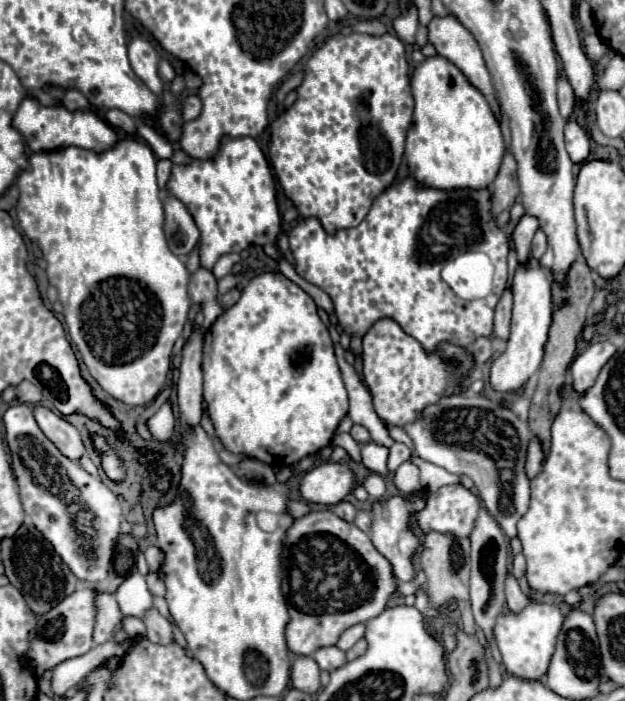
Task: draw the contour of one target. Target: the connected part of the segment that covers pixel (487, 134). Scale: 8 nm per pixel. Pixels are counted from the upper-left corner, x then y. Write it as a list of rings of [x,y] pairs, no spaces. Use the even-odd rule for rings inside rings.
[[[428,57],[412,75],[414,117],[406,135],[406,163],[420,187],[440,191],[490,187],[504,157],[504,139],[484,95],[468,83],[462,71],[448,59]]]

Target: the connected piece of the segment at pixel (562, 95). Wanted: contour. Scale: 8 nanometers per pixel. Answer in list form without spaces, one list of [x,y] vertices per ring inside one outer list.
[[[558,79],[558,107],[560,107],[560,115],[564,119],[568,119],[572,115],[572,109],[574,109],[574,93],[572,93],[572,87],[566,79]]]

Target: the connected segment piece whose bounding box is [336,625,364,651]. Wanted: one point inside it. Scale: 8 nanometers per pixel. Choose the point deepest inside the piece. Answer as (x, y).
(350, 636)

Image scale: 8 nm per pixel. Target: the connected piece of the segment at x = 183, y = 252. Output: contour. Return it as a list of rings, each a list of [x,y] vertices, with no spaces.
[[[174,195],[164,197],[164,235],[170,251],[178,257],[186,257],[200,241],[200,231],[188,213],[186,205]]]

